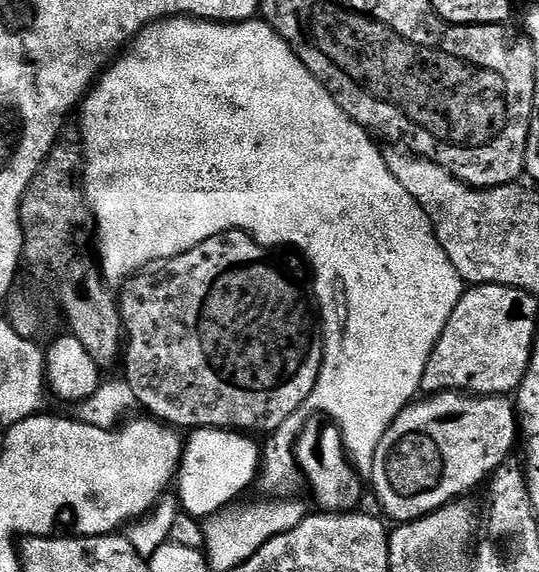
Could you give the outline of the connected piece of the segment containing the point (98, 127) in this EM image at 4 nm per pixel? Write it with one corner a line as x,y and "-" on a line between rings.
178,16
167,20
160,20
156,24
149,24
143,28
139,36
128,45
126,51
117,56
107,68
103,69
102,75
92,85
87,96
82,101
82,109
84,113
80,116
80,132
82,143
84,146
84,195
88,197
88,206
92,209
92,219
94,221
94,236
98,241
100,239
100,256
98,255
98,267
105,281
123,282
131,280
133,276
143,273
151,264
159,265
161,262
167,262
180,256
186,250
190,250
194,246
198,246
202,242
206,242
206,238
217,236
223,232
245,232
247,236
257,240
259,244
267,246
269,249
276,250
279,244
289,244
292,248
304,252
306,259
312,263
312,272
316,275
316,288
314,284
314,300
318,305
318,315
322,321
322,331
324,334
324,361
322,362
322,370
318,374
318,382
314,382
314,390
310,394
310,398
306,398
302,409
303,415
316,416
321,412
331,423
336,425
336,429
342,434
344,439
344,451
347,452
349,460
352,461
355,471
361,477
371,477
372,467
374,466
374,454
378,454
378,442
382,442
382,438
386,434
386,430
390,430
390,426
398,418
398,414
403,408
407,408
409,404
417,399
420,392
420,383
422,382
422,374
428,365
430,354
434,350
434,346
438,342
438,338
442,334
442,330
446,326
446,322
450,322
450,314
454,314
454,306
458,306
458,302
464,296
466,291
466,282
458,274
458,270
454,270
454,262
450,262
450,258
446,258
446,250
442,250
442,246
438,242
438,238
432,229
430,218
422,210
422,206
418,206
418,202
414,198
410,198
410,194
406,194
402,182
398,182
398,178
394,178
394,174
390,174
388,169
388,161
385,153
380,153
380,148
375,144
373,137
367,128
363,128
346,115
338,106
336,101
328,91
325,90
323,84
316,77
310,74
310,70
306,70
306,66
297,56
292,53
292,47
283,40
263,19
253,18
243,20
240,24
219,24
213,20
194,20
190,16

